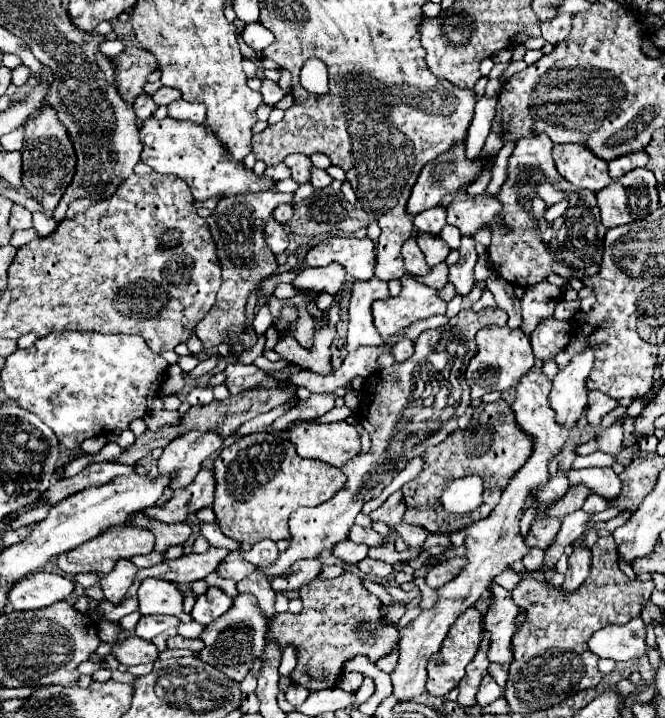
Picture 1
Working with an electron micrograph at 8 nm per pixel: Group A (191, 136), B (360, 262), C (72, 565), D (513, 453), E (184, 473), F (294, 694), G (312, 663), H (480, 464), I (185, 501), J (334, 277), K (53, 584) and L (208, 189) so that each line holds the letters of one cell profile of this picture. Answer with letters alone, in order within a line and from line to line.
A L
B
C
D H
E
F
G
I
J
K

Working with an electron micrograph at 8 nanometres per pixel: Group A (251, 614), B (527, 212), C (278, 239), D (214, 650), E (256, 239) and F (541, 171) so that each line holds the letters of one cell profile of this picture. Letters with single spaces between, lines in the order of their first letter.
A D
B F
C
E

